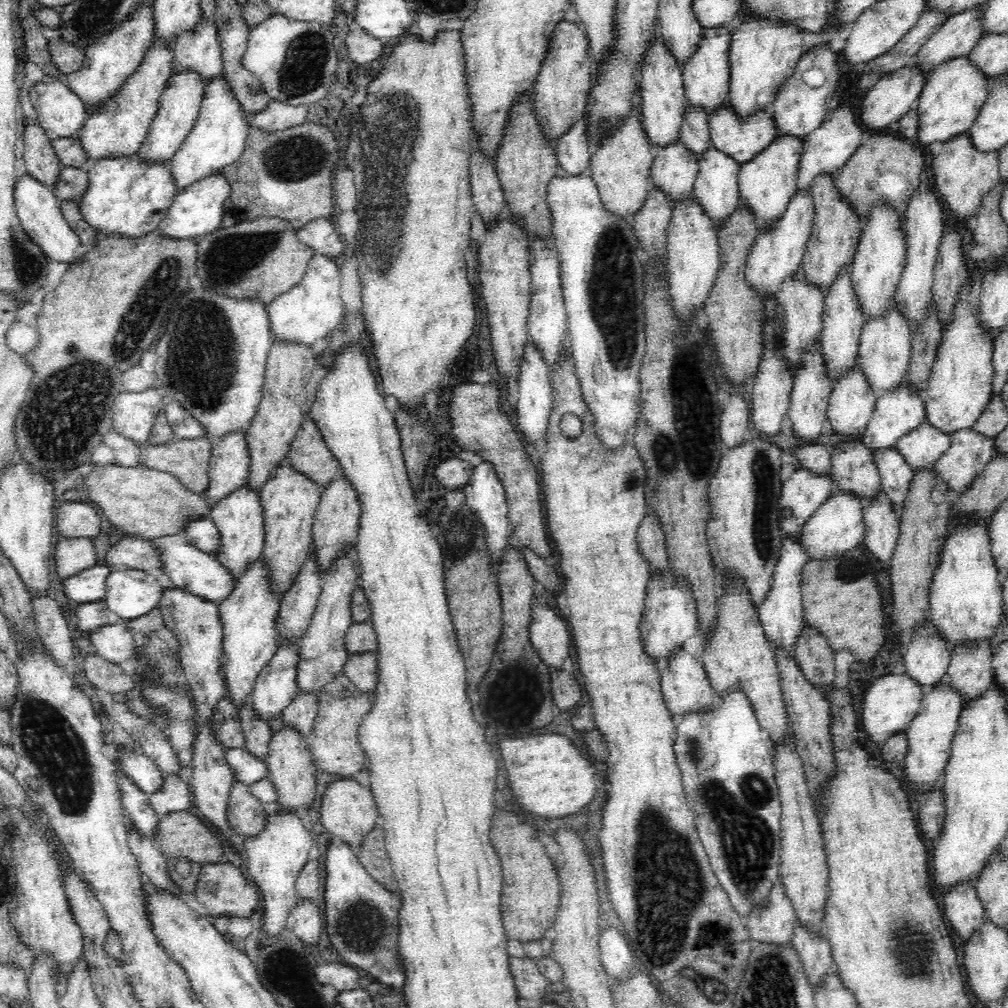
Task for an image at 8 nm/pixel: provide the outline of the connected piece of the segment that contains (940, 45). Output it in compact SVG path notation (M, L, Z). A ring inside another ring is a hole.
M988 2L978 4L974 8L968 8L968 10L962 10L958 14L953 14L942 26L940 30L924 44L922 50L916 54L914 65L920 65L924 72L930 74L938 63L941 63L948 57L955 57L956 55L966 55L976 46L980 37L984 34L984 17L985 8Z

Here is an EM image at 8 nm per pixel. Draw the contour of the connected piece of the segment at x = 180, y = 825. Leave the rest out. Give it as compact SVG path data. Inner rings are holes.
M172 812L161 817L159 834L154 835L153 840L156 845L168 857L168 873L172 875L172 881L176 881L176 884L180 885L186 893L194 892L204 864L225 862L224 840L205 823L199 815L194 815L194 813Z

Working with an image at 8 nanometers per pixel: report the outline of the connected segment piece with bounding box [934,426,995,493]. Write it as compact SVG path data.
M973 426L955 430L951 434L950 446L934 464L936 473L946 479L951 491L964 493L995 451L994 440L995 437L979 433Z

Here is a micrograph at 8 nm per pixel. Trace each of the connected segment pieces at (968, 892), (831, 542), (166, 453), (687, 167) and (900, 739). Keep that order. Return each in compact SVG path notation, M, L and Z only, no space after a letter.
M964 879L950 886L942 900L945 918L952 924L952 931L956 931L958 941L963 946L968 935L983 921L985 914L975 881Z
M836 490L812 513L801 530L804 547L810 553L810 559L825 559L854 548L862 542L865 534L864 500L851 490Z
M208 436L195 439L174 439L164 446L154 446L148 440L140 443L142 447L142 465L150 468L160 469L162 472L172 473L178 477L182 484L191 492L205 494L209 488L210 476L208 476L209 464L213 450L212 441Z
M680 139L658 147L652 163L650 180L656 187L664 187L672 202L693 190L699 171L698 155Z
M908 671L882 673L866 692L863 701L861 729L869 740L881 744L882 759L902 763L908 755L909 744L907 730L914 716L919 712L925 690Z

